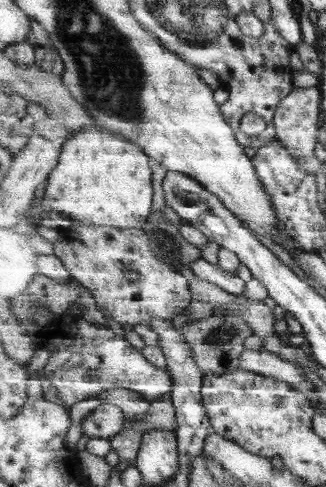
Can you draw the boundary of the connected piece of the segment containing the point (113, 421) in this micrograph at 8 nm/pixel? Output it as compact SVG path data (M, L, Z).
M102 403L87 415L81 423L83 433L90 438L110 440L125 428L126 415L124 411L112 403Z

